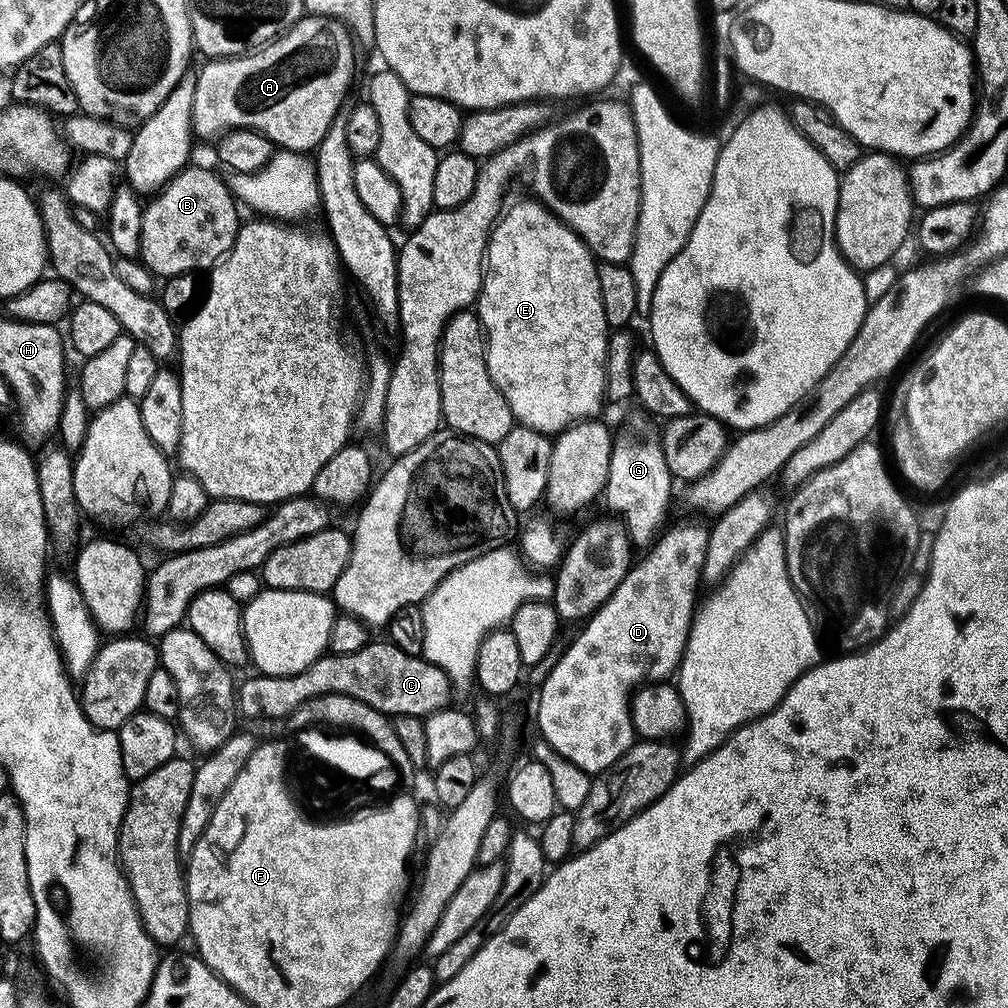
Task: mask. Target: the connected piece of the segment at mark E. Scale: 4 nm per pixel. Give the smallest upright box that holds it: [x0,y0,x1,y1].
[474,198,610,434]

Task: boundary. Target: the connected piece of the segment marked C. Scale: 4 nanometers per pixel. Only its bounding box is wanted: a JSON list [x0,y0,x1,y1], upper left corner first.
[235,642,453,721]

